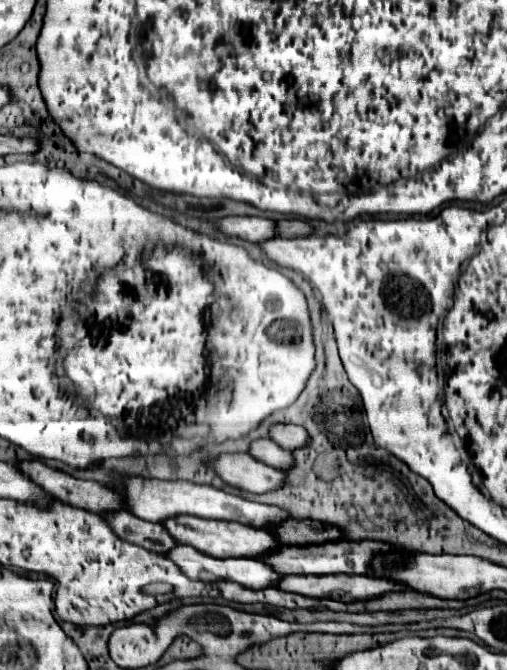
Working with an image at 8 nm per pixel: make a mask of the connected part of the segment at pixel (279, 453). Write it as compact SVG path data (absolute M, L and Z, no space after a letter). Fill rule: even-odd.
M258 438L258 440L252 440L250 442L250 448L248 448L248 454L254 456L256 460L272 466L272 468L290 468L292 466L292 454L288 450L280 450L278 444L274 444L272 440L268 438Z

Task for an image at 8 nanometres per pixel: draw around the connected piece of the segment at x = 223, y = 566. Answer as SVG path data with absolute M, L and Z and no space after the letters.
M178 544L172 550L166 552L166 556L180 568L180 572L184 572L184 576L188 576L190 580L202 580L202 582L216 582L216 580L232 580L238 584L244 584L246 588L268 588L268 586L276 586L276 580L280 580L280 574L272 572L272 568L268 568L268 564L258 562L254 558L214 558L208 556L204 552L198 552L192 546L184 546Z

